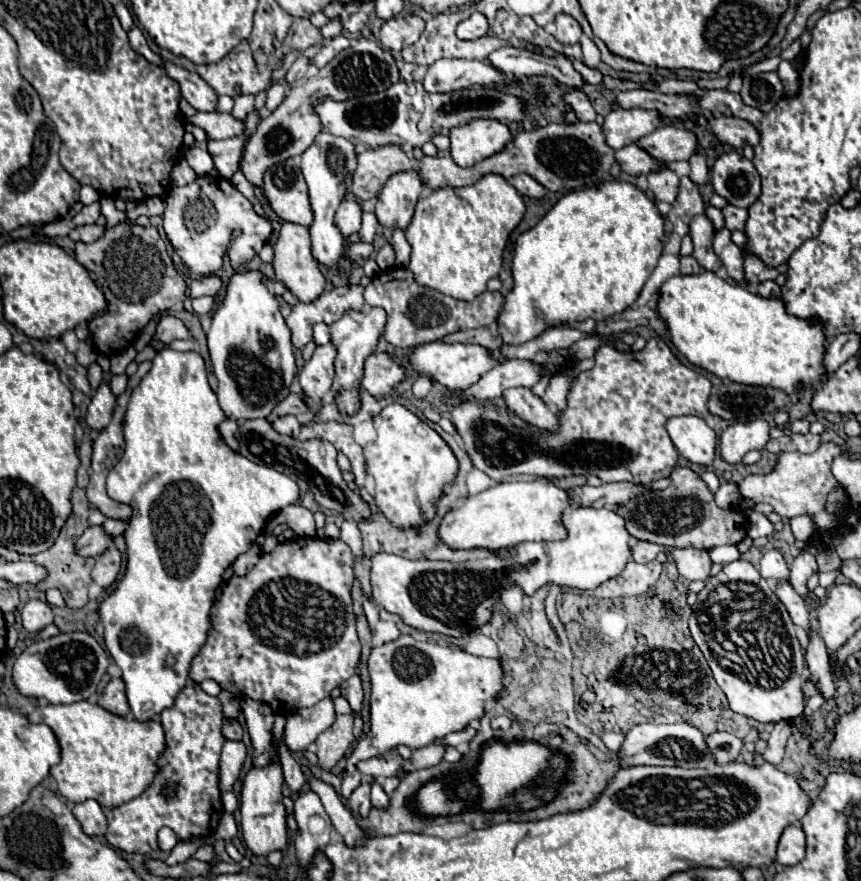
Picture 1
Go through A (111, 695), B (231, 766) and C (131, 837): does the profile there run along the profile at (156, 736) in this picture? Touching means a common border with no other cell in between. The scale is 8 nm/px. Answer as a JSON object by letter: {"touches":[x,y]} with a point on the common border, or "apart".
{"A":{"touches":[111,711]},"B":"apart","C":{"touches":[152,776]}}

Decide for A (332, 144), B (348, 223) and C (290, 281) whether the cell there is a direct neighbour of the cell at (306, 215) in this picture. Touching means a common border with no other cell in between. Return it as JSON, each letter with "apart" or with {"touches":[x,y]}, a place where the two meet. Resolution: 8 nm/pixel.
{"A":{"touches":[308,196]},"B":"apart","C":{"touches":[293,222]}}

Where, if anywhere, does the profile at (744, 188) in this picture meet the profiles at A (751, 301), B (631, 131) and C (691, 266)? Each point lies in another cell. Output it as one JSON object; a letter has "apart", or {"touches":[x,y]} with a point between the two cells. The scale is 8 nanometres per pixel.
{"A":"apart","B":"apart","C":"apart"}

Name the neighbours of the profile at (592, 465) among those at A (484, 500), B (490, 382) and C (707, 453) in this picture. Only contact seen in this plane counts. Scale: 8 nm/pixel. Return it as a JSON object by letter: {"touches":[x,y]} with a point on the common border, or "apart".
{"A":{"touches":[488,475]},"B":{"touches":[473,400]},"C":{"touches":[668,432]}}

